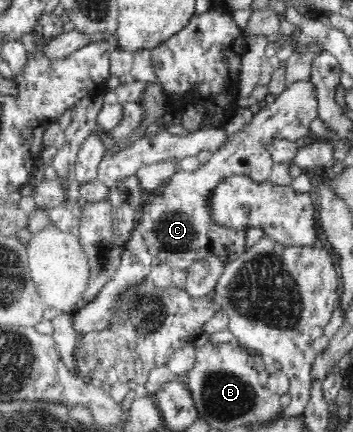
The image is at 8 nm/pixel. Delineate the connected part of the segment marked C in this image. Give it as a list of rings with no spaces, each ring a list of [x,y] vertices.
[[[312,77],[290,84],[277,97],[264,103],[254,114],[250,124],[242,132],[232,134],[232,138],[218,152],[214,152],[206,164],[192,174],[175,173],[155,192],[156,196],[150,200],[150,204],[140,208],[140,222],[131,232],[130,240],[124,244],[121,264],[114,276],[110,277],[88,304],[80,305],[70,314],[72,330],[79,337],[88,332],[110,330],[114,318],[122,309],[121,297],[149,279],[152,266],[165,263],[172,254],[184,256],[184,270],[194,261],[202,260],[208,255],[220,258],[224,264],[238,258],[246,250],[248,229],[243,227],[235,230],[217,222],[213,214],[214,192],[230,177],[247,177],[258,184],[268,182],[274,163],[263,144],[270,139],[285,138],[296,141],[306,136],[311,122],[318,117],[317,106],[316,85]]]

